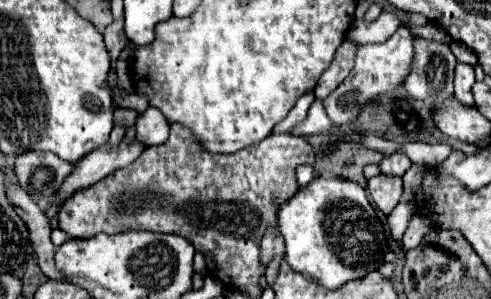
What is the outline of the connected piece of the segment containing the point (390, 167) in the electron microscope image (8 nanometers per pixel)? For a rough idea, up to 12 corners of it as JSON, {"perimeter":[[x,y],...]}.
{"perimeter":[[404,152],[384,156],[378,166],[382,174],[404,176],[412,166]]}

